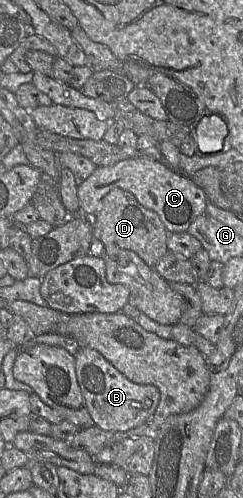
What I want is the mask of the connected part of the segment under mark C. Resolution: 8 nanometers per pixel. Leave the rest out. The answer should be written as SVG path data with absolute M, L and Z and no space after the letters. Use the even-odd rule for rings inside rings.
M130 156L113 165L96 167L78 186L80 214L92 218L98 211L102 198L114 188L130 192L142 206L156 212L168 233L186 232L198 216L206 213L206 194L189 176L168 166L165 159Z

